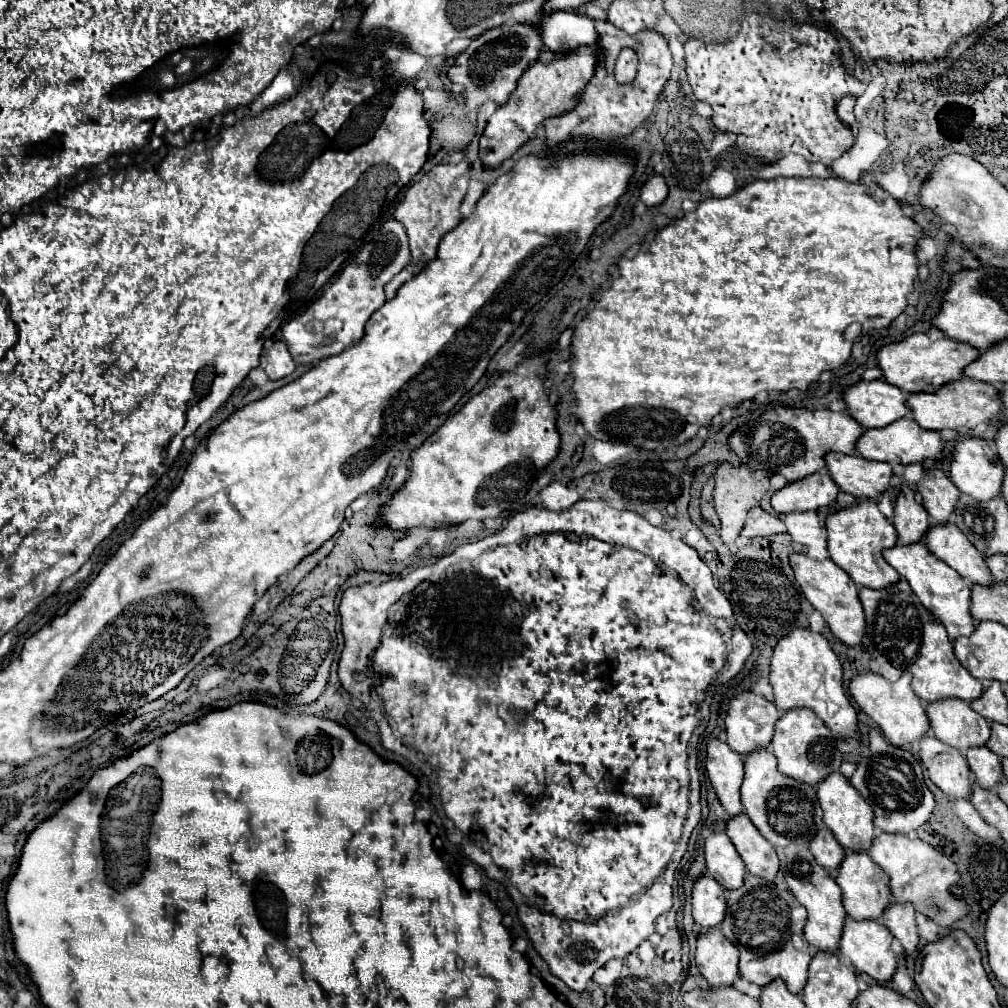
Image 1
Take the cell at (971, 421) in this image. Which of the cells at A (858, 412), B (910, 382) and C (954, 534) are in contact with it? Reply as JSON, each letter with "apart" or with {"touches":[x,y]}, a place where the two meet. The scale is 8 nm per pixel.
{"A":{"touches":[907,406]},"B":{"touches":[936,389]},"C":"apart"}

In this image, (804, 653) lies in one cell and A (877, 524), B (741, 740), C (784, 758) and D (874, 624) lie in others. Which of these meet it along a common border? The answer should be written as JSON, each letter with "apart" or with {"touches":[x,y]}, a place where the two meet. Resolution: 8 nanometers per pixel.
{"A":"apart","B":{"touches":[777,708]},"C":{"touches":[817,715]},"D":"apart"}

